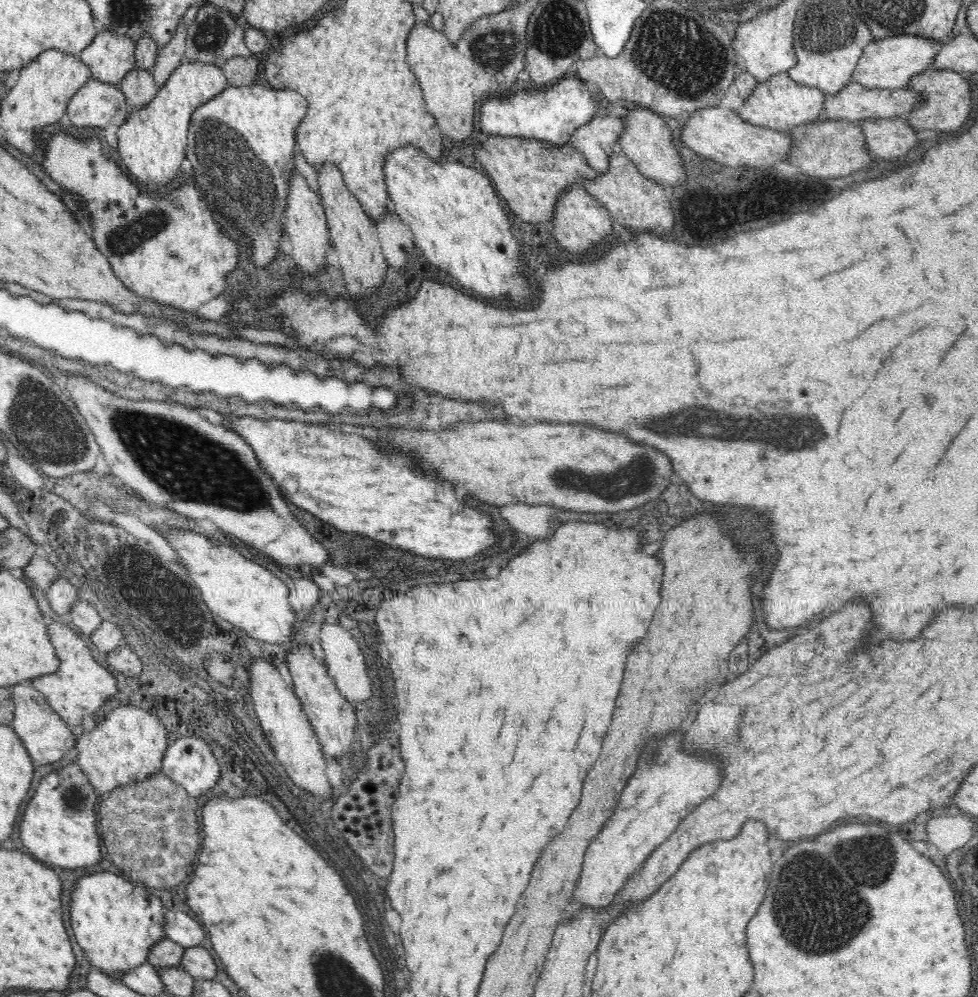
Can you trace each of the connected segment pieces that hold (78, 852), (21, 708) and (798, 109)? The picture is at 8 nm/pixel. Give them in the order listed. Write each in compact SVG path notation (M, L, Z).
M76 763L56 768L40 780L20 822L23 846L44 864L60 868L84 868L100 860L100 838L96 828L97 790L88 783Z
M30 682L14 684L11 689L14 717L10 727L20 737L31 760L38 765L52 764L56 760L62 760L64 754L74 748L75 735L70 730L71 726L67 726L62 721L62 718L47 703L44 694L36 690Z
M788 73L771 76L767 81L758 83L753 93L737 110L744 122L772 128L780 132L790 132L795 126L811 123L824 118L826 94L819 88L807 87L794 82Z

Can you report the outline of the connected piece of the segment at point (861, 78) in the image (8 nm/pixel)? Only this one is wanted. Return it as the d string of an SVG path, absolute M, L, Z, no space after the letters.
M917 34L875 39L867 44L862 51L858 64L852 73L852 80L866 88L890 90L906 88L912 77L922 74L928 68L932 68L942 44L942 42L938 42L933 38L926 38Z

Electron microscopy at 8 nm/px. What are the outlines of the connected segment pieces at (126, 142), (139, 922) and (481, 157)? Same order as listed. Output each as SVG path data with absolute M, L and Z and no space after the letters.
M183 62L169 76L156 96L119 126L117 161L130 172L130 178L151 193L165 193L178 176L187 158L187 132L192 113L218 96L228 86L224 71L217 66Z
M94 872L82 876L69 895L70 926L76 942L82 947L93 967L118 979L124 971L147 962L148 950L165 938L165 907L160 897L144 885L130 883L122 874Z
M489 135L485 143L474 150L474 156L516 217L524 222L546 223L547 226L554 220L559 196L574 186L582 185L584 179L594 180L598 175L570 144L555 148L548 141Z

